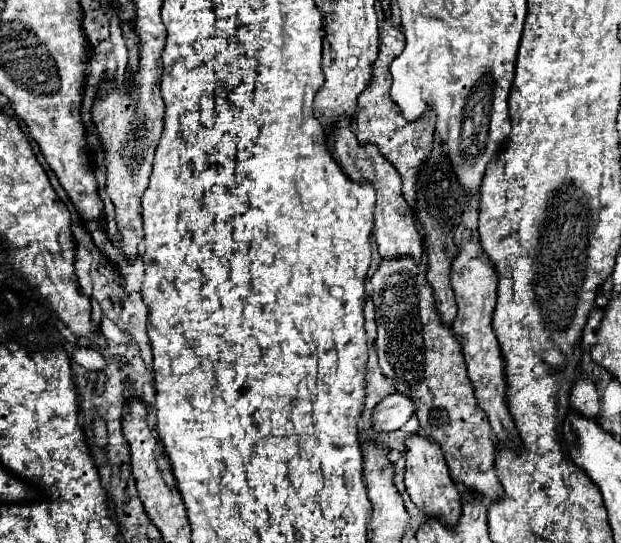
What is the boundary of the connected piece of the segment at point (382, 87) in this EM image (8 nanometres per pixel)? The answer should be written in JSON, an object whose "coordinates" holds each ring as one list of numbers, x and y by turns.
{"coordinates":[[384,20,382,24,382,44,380,44,380,54,378,60,374,62,374,74,370,86,358,96,358,114,356,114,356,138,358,144,376,144,380,154,394,164,394,168,400,172,404,180,404,196,406,202,414,210,416,202,416,178,418,170,422,168,422,162,430,156,430,146,434,142,434,131,436,126,436,115,432,111,426,111,416,122,406,122,398,106,390,98,390,62,402,52,404,46,404,34,400,32,398,26,392,24,392,20]]}

